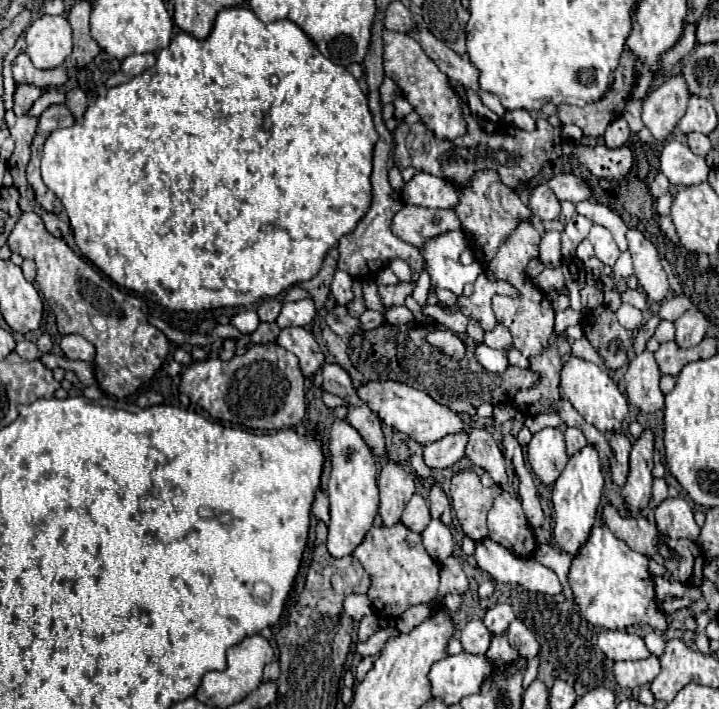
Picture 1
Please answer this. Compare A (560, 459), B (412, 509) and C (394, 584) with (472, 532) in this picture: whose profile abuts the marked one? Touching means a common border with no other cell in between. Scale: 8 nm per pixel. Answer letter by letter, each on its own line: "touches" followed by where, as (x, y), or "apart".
A: apart
B: apart
C: apart

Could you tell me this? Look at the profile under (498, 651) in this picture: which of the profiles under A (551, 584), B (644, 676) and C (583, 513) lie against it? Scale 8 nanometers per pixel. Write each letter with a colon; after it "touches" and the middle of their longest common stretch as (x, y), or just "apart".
A: apart
B: apart
C: apart

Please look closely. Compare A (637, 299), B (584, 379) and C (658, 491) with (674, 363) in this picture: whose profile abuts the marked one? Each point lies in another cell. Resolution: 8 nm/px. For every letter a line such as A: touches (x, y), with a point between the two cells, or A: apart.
A: apart
B: apart
C: apart

